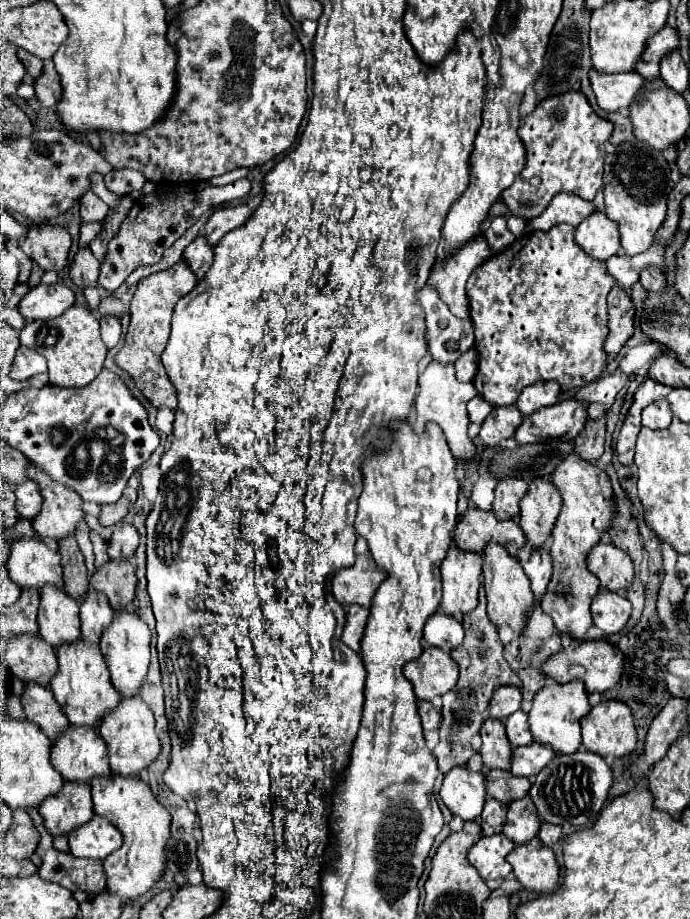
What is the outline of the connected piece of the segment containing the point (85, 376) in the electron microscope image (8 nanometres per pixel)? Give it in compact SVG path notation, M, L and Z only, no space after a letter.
M72 305L64 315L56 319L26 323L26 327L20 331L20 343L46 357L50 385L84 387L98 377L108 353L98 327L98 319L88 307Z

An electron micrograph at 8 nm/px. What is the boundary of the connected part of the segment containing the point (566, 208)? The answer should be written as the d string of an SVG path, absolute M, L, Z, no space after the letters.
M566 191L554 195L550 205L544 209L542 215L530 219L526 223L528 231L550 231L554 225L568 223L572 227L580 225L588 215L594 213L594 205L590 201L580 199L578 195L570 195Z

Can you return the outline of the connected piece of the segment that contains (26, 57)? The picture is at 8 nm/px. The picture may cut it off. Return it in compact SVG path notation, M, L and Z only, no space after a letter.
M18 51L18 57L20 57L20 61L24 63L26 73L28 73L28 75L32 75L32 79L36 81L36 79L42 75L42 69L44 69L42 59L38 59L38 57L30 55L28 51Z

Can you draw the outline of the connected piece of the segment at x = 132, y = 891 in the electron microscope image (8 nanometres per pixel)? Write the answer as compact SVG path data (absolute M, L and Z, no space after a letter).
M110 771L110 777L92 779L92 803L94 813L110 819L124 837L122 847L104 859L104 871L108 875L108 891L120 895L126 903L128 899L146 893L164 873L170 813L156 801L148 783L140 775L118 775L116 771Z

